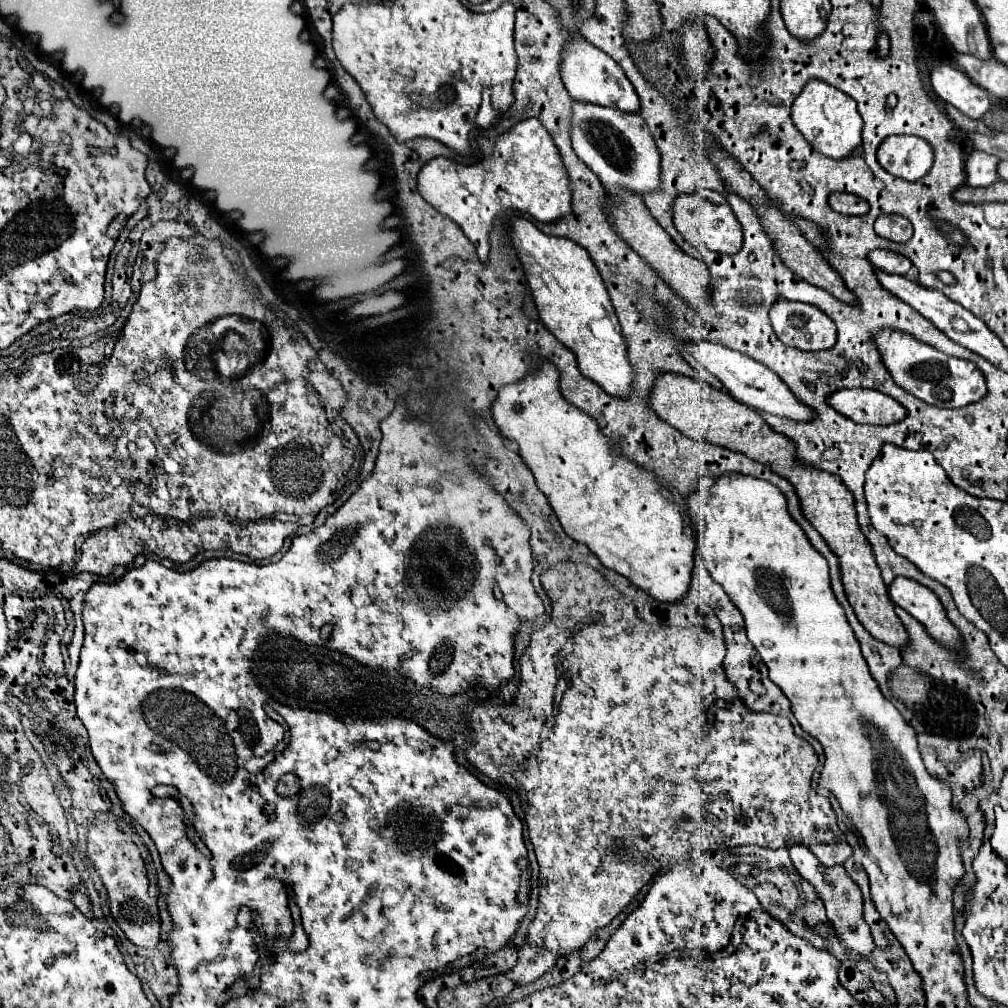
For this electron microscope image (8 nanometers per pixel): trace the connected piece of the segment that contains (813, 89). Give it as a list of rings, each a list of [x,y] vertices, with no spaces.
[[[809,81],[801,95],[793,101],[791,107],[791,119],[797,131],[811,143],[813,149],[819,153],[841,161],[847,159],[855,153],[857,147],[861,147],[861,129],[863,129],[863,119],[857,111],[857,103],[843,91],[831,87],[825,81]]]

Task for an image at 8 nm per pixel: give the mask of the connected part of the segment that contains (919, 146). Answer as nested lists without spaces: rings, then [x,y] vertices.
[[[893,135],[879,145],[877,161],[891,175],[907,181],[917,181],[931,169],[933,149],[921,137]]]

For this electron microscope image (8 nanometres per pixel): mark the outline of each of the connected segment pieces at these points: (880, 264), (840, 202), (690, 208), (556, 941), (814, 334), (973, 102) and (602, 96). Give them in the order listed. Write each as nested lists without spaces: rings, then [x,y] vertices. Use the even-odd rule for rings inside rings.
[[[875,249],[867,255],[867,259],[871,261],[873,267],[887,273],[895,273],[895,275],[905,275],[911,269],[911,261],[905,255],[899,255],[887,249]]]
[[[833,193],[829,197],[829,205],[841,215],[865,215],[869,211],[867,201],[853,193]]]
[[[711,191],[711,197],[703,197],[699,193],[677,197],[673,205],[673,221],[677,231],[683,235],[683,239],[689,241],[693,247],[705,245],[709,251],[717,251],[723,255],[735,255],[743,247],[741,225],[733,217],[733,211],[719,193]]]
[[[563,561],[541,575],[541,585],[547,591],[551,600],[552,613],[548,621],[539,625],[531,634],[529,647],[525,649],[521,657],[521,683],[517,687],[517,701],[521,705],[529,705],[529,709],[537,709],[537,713],[553,713],[553,717],[545,717],[541,721],[541,729],[549,733],[541,745],[529,745],[529,753],[525,757],[517,757],[513,753],[513,745],[509,745],[509,735],[491,735],[489,733],[473,733],[473,727],[468,721],[467,729],[463,735],[469,734],[473,737],[473,743],[477,747],[483,745],[487,747],[489,743],[493,745],[493,771],[497,781],[497,771],[503,771],[509,761],[517,765],[519,769],[511,771],[513,779],[525,789],[527,793],[527,805],[525,805],[525,821],[529,825],[529,839],[533,843],[537,863],[539,863],[539,903],[537,903],[537,915],[529,925],[527,933],[527,945],[533,947],[537,953],[547,953],[547,964],[556,963],[559,955],[571,953],[573,949],[581,949],[591,935],[609,925],[635,897],[637,893],[659,873],[659,869],[664,872],[669,870],[673,865],[683,863],[693,863],[692,855],[698,856],[700,853],[710,850],[722,849],[727,847],[737,847],[737,845],[759,845],[759,847],[769,847],[769,849],[779,849],[779,847],[793,847],[793,845],[805,845],[807,849],[813,851],[813,855],[819,859],[821,865],[833,867],[841,865],[851,857],[851,847],[845,839],[845,835],[837,827],[837,817],[827,801],[827,797],[821,797],[813,791],[811,787],[811,775],[817,767],[817,753],[807,743],[805,739],[797,737],[793,731],[793,725],[789,719],[781,715],[771,715],[771,713],[757,713],[751,711],[741,697],[737,695],[737,687],[727,681],[725,669],[723,669],[723,659],[725,659],[725,641],[723,633],[711,633],[705,625],[693,625],[693,627],[663,627],[659,623],[647,623],[637,617],[635,605],[631,603],[629,597],[619,593],[597,569],[585,565],[585,563],[573,563],[573,561]],[[565,633],[571,633],[568,641],[565,641]]]
[[[781,299],[771,307],[769,317],[775,335],[789,347],[821,351],[837,341],[833,319],[815,305]]]
[[[945,63],[933,67],[931,87],[945,103],[957,107],[971,119],[981,119],[991,109],[991,99],[985,89],[973,85],[973,81],[957,67]]]
[[[573,37],[571,43],[563,51],[563,63],[561,63],[561,77],[569,91],[569,95],[575,101],[601,105],[601,107],[613,107],[625,113],[639,113],[639,97],[625,77],[623,69],[611,61],[609,55],[599,51],[597,47],[589,45],[583,37]]]

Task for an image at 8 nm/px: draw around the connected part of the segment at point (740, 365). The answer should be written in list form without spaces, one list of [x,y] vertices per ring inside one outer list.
[[[695,343],[695,345],[683,345],[681,347],[681,355],[685,357],[685,361],[689,361],[693,367],[697,369],[705,369],[711,375],[715,375],[725,389],[729,391],[731,397],[735,397],[739,403],[745,403],[747,407],[755,409],[755,411],[765,411],[765,413],[773,413],[779,417],[787,417],[793,421],[813,421],[813,417],[817,415],[813,407],[805,405],[787,385],[785,381],[773,373],[771,369],[767,369],[765,365],[753,361],[747,355],[741,355],[733,349],[725,349],[721,345],[713,345],[713,343]]]

